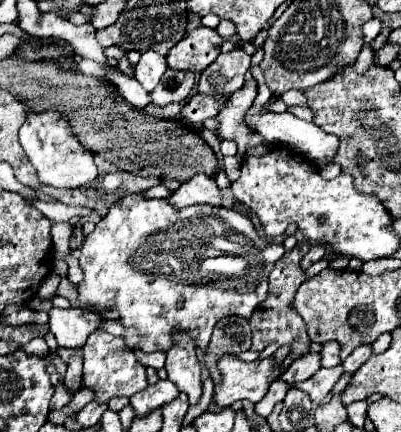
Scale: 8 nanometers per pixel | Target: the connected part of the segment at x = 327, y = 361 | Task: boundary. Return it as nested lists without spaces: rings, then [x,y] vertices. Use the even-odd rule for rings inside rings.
[[[326,342],[322,344],[322,352],[320,352],[320,364],[324,368],[332,368],[332,366],[338,366],[342,360],[340,360],[340,344],[336,342]]]

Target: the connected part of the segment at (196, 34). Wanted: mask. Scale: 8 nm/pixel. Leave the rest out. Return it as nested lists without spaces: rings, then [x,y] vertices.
[[[200,26],[186,34],[186,38],[170,50],[170,54],[166,56],[168,66],[174,70],[202,72],[218,58],[222,42],[224,40],[216,30]]]

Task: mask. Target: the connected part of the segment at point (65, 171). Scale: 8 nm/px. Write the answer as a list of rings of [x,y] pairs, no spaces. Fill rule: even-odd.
[[[28,108],[26,122],[20,128],[20,144],[26,150],[30,162],[36,166],[38,178],[42,184],[48,184],[54,188],[78,188],[78,186],[90,184],[98,176],[94,154],[80,144],[68,120],[58,112],[52,112],[52,110],[34,112]]]

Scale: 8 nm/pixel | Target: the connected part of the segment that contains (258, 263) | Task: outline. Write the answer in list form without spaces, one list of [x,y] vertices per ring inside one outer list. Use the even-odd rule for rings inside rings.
[[[132,192],[112,204],[108,214],[96,224],[94,232],[84,238],[84,244],[78,250],[84,282],[78,284],[78,292],[80,300],[96,306],[102,316],[106,310],[120,312],[120,322],[126,326],[124,340],[130,350],[166,352],[172,348],[172,334],[182,330],[190,332],[196,346],[206,352],[212,326],[218,320],[226,316],[250,318],[258,304],[266,300],[268,274],[282,254],[284,246],[280,242],[260,238],[252,220],[236,210],[206,204],[178,210],[168,200],[146,198],[142,192]],[[166,268],[170,270],[168,276],[164,274]]]

